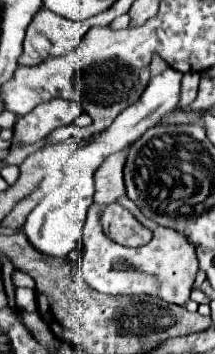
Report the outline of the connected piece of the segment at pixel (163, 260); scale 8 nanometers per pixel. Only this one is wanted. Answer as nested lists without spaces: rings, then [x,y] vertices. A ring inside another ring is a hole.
[[[127,195],[119,197],[117,203],[127,207],[133,213],[133,217],[139,223],[143,223],[143,227],[151,229],[153,239],[147,245],[135,247],[135,249],[115,243],[105,235],[101,227],[102,205],[93,203],[89,209],[89,217],[87,217],[81,239],[83,252],[79,267],[83,273],[83,279],[87,281],[89,287],[97,289],[99,293],[107,293],[107,295],[141,295],[143,293],[143,295],[155,295],[167,303],[185,305],[197,273],[195,247],[177,231],[161,227],[149,221],[147,217],[143,217],[139,207]]]

